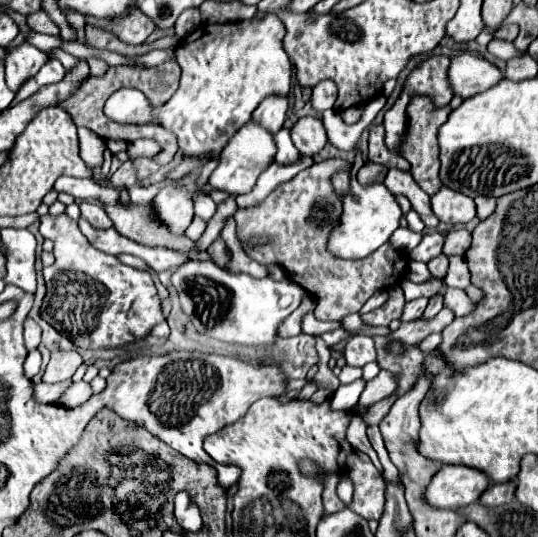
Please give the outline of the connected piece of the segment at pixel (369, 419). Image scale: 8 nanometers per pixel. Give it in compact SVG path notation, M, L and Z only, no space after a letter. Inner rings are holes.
M392 395L367 408L367 412L363 416L364 422L367 425L378 425L387 415L396 399L396 396Z

